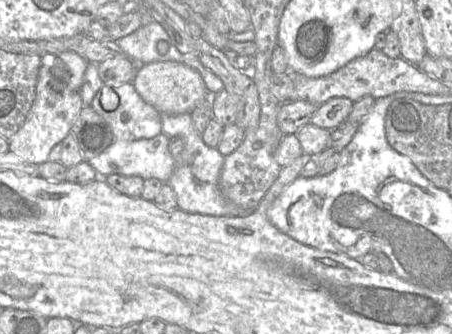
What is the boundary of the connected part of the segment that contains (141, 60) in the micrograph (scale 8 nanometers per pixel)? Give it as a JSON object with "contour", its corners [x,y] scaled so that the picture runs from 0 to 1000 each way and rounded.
{"contour":[[[336,63],[254,123],[279,168],[303,189],[303,207],[323,189],[392,183],[434,207],[469,284],[496,266],[493,243],[423,159],[400,159],[381,129],[363,81]]]}

